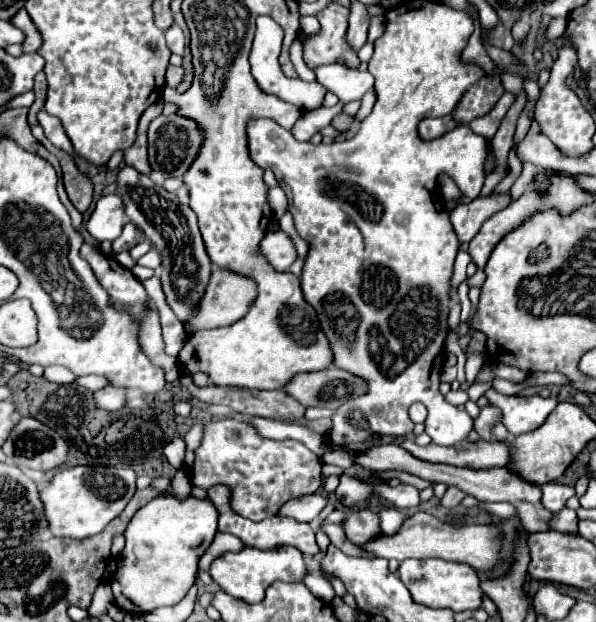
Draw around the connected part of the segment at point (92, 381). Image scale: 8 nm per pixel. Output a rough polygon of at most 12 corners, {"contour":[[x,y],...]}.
{"contour":[[101,375],[79,377],[77,383],[97,391],[109,385]]}

